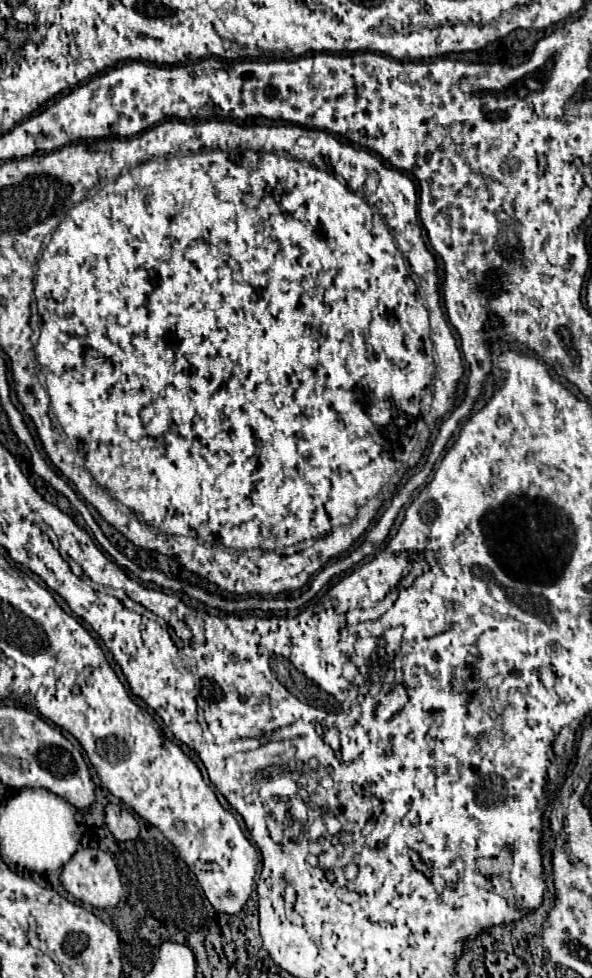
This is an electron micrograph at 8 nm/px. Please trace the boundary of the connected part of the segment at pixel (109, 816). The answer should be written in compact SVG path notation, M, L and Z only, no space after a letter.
M109 804L105 808L105 820L115 840L125 842L125 840L135 840L139 836L139 822L129 810L125 810L119 804Z

